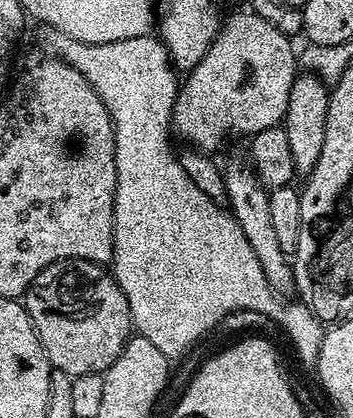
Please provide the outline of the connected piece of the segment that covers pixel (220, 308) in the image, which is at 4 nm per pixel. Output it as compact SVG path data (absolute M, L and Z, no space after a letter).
M46 28L41 32L43 40L54 49L51 51L88 80L114 125L117 188L113 206L112 273L128 300L135 331L155 344L166 358L176 360L197 345L206 332L219 327L226 315L254 311L264 314L276 326L283 326L297 358L310 368L317 367L326 331L323 323L301 301L284 300L270 285L259 258L233 215L194 185L177 158L170 158L175 151L166 139L166 130L168 134L180 78L166 45L154 36L88 44L72 40L58 30Z

